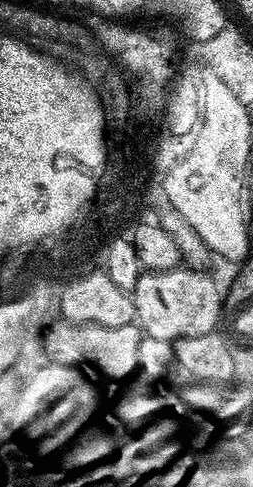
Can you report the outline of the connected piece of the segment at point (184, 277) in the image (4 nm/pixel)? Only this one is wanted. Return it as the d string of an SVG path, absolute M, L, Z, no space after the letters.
M185 265L173 267L170 271L146 271L136 281L133 289L136 322L146 335L157 339L183 339L200 337L215 330L218 318L224 315L224 295L218 291L213 274L205 271L191 271Z

